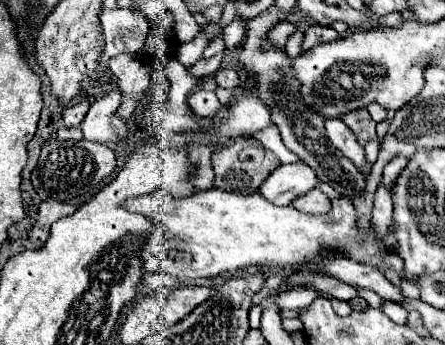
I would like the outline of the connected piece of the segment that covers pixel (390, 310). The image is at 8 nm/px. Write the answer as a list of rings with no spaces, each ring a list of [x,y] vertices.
[[[383,301],[383,313],[385,313],[391,321],[405,325],[407,311],[405,311],[403,305],[399,305],[399,303],[391,303],[391,301]]]

